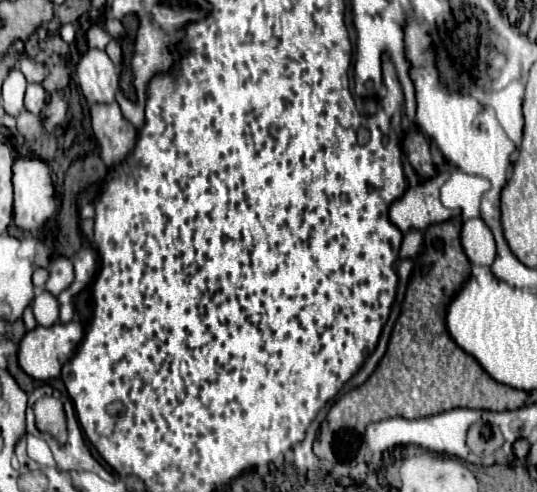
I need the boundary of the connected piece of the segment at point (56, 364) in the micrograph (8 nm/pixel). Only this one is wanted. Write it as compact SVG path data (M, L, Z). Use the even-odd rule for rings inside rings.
M72 321L72 323L54 323L52 327L42 327L38 325L36 329L28 331L22 341L20 341L20 347L18 347L18 363L20 367L34 379L54 379L60 375L60 369L62 365L74 355L74 351L78 349L80 341L84 337L84 329L78 321Z

